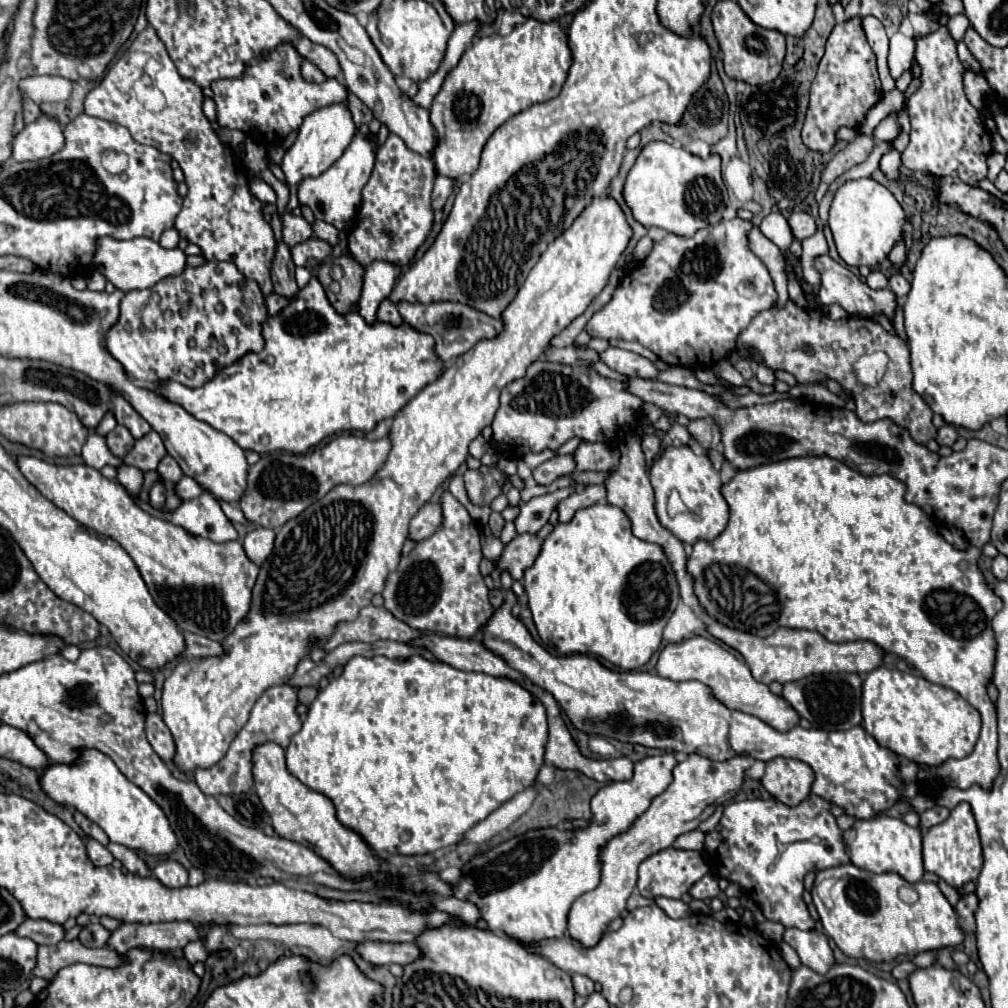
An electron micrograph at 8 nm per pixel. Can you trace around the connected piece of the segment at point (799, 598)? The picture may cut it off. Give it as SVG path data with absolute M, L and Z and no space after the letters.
M795 457L795 459L787 459L787 461L777 461L771 465L759 465L755 469L745 469L745 471L737 471L737 475L725 483L721 487L721 493L725 497L725 501L729 503L731 509L731 517L729 523L725 527L725 531L713 539L713 541L695 541L693 543L693 553L687 559L687 573L691 573L693 577L693 585L695 585L695 597L697 601L703 605L705 613L713 619L717 619L719 623L733 627L737 631L749 631L757 637L769 637L771 633L775 633L779 627L787 627L787 629L811 629L821 633L827 641L835 641L835 643L847 643L847 641L873 641L877 643L883 651L887 653L895 653L901 659L905 659L909 665L913 665L927 681L943 685L947 689L953 689L955 693L959 693L961 697L965 697L979 713L983 719L983 727L981 727L981 735L975 743L975 749L965 757L965 759L957 759L957 761L945 761L943 765L937 767L929 767L929 765L921 765L917 779L919 781L937 781L941 785L951 785L951 787L959 787L959 789L969 789L971 785L979 785L983 789L991 789L995 777L999 775L999 761L997 761L997 713L995 713L995 705L991 703L991 699L987 697L987 683L991 681L993 675L993 665L995 665L995 635L993 635L993 627L991 627L991 619L995 617L995 613L1001 609L1001 599L993 593L993 589L987 587L979 567L977 567L977 559L981 556L981 549L977 547L969 547L967 551L959 551L953 545L949 545L935 529L933 521L917 507L911 505L903 499L903 489L905 485L891 477L891 475L875 475L875 477L865 477L853 469L849 469L847 465L843 465L837 459L831 457Z

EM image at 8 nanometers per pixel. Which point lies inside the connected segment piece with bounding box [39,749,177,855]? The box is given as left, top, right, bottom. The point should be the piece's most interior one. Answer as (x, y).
(92, 784)

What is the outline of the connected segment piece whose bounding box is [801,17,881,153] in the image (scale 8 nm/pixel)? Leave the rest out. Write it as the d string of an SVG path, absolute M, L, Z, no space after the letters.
M851 17L841 25L835 25L825 47L825 55L819 61L817 75L811 83L811 101L803 125L803 143L819 153L831 151L835 145L835 131L839 127L859 127L867 111L881 99L881 81L875 65L873 49L867 43L861 27L861 17Z

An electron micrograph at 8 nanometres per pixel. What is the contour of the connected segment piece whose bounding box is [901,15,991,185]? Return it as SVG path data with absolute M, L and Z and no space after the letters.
M947 15L937 17L941 27L923 39L917 39L915 57L921 65L921 87L909 97L907 111L911 119L911 141L903 151L903 165L911 171L929 171L935 177L957 177L963 183L977 185L987 177L987 157L991 155L991 133L979 111L963 93L963 65L957 57L955 41L947 31Z

